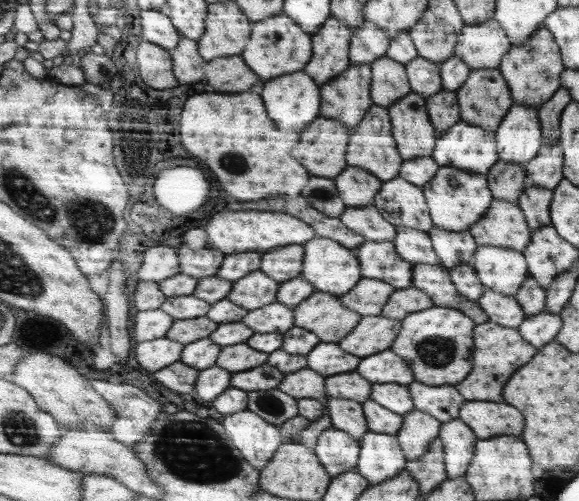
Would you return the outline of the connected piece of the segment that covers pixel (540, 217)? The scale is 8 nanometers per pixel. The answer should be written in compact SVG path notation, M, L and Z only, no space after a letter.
M532 186L525 188L517 200L526 218L528 227L535 231L543 226L551 225L550 210L553 189L537 188Z

